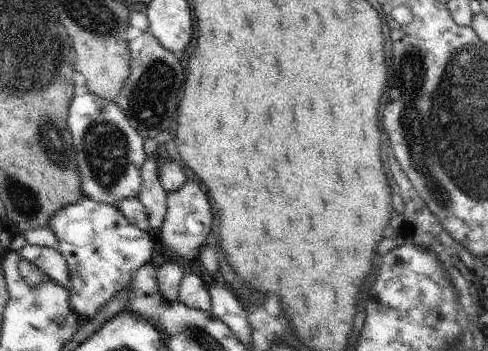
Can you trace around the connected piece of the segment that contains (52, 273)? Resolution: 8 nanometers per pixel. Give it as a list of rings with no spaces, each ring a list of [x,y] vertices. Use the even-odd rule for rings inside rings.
[[[27,245],[17,254],[42,270],[54,283],[64,289],[71,288],[71,277],[64,256],[54,248]]]

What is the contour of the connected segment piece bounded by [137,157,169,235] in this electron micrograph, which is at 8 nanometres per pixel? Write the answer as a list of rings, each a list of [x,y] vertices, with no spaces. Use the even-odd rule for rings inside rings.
[[[148,157],[141,169],[143,184],[137,197],[146,208],[149,226],[156,235],[163,226],[167,214],[169,194],[162,187],[156,158]]]

